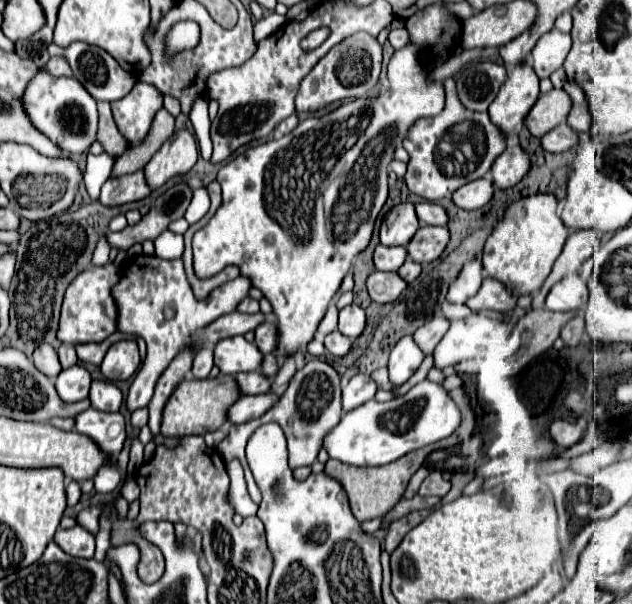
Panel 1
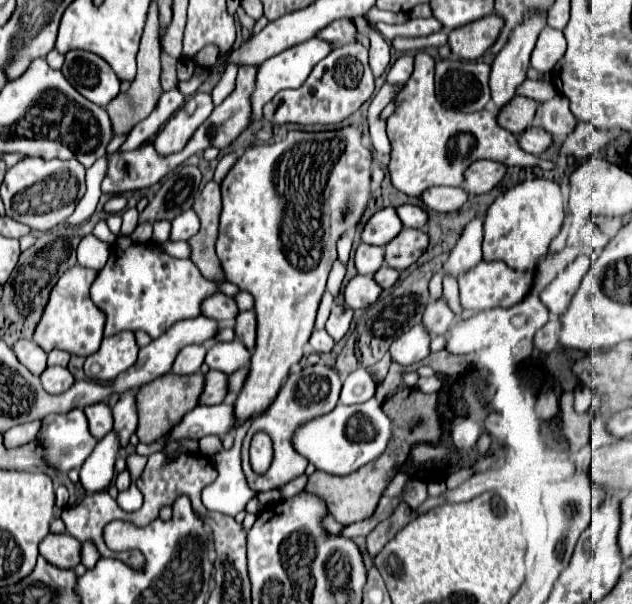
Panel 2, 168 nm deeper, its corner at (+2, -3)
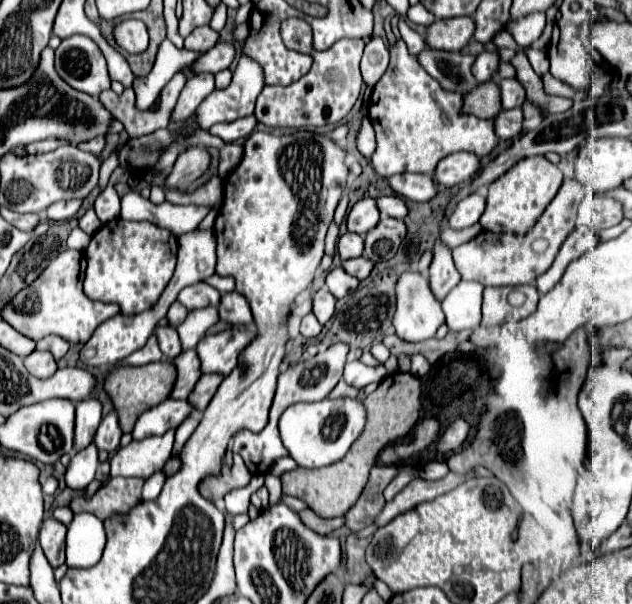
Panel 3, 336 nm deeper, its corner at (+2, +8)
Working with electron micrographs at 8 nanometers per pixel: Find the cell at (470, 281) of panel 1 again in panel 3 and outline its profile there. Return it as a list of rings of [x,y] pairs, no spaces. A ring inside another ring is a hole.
[[[471,193],[463,201],[459,201],[453,215],[449,217],[449,225],[455,227],[455,229],[469,227],[469,225],[479,221],[483,211],[485,211],[485,197],[477,195],[477,193]]]

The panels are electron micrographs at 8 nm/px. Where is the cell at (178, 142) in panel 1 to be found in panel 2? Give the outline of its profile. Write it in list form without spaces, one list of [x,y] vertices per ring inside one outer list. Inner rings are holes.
[[[193,94],[175,114],[169,118],[169,122],[163,126],[163,130],[155,136],[155,150],[159,156],[169,156],[175,152],[181,152],[185,144],[191,140],[193,132],[203,124],[205,118],[209,118],[213,112],[213,102],[209,94]]]

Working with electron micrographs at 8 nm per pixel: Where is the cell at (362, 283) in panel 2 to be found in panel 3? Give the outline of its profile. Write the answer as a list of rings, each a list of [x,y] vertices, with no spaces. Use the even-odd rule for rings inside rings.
[[[337,267],[337,269],[329,271],[329,275],[325,277],[325,285],[337,299],[341,299],[359,285],[359,279],[349,277],[341,267]]]

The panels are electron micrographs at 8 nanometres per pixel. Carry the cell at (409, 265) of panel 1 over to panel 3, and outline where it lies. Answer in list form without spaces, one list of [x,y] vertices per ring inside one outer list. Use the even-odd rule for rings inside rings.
[[[355,257],[355,259],[343,261],[341,267],[343,267],[349,275],[353,275],[353,277],[357,277],[357,279],[365,279],[365,277],[371,273],[373,263],[371,263],[369,259],[365,259],[365,257]]]

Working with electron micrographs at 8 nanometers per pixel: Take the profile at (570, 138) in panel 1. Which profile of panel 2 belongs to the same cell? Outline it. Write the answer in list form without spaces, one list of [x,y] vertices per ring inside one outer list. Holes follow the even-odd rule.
[[[533,124],[519,136],[519,144],[525,152],[541,156],[543,152],[547,152],[553,146],[553,136],[541,124]]]

